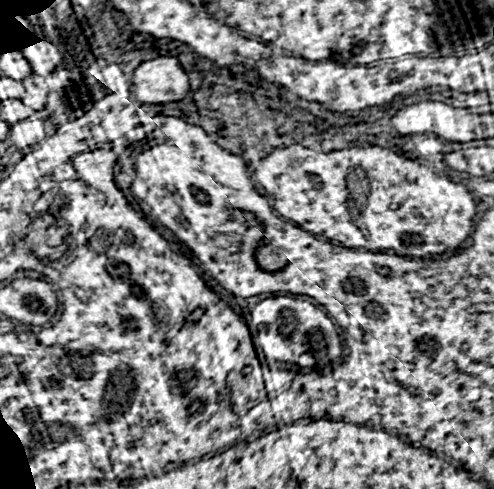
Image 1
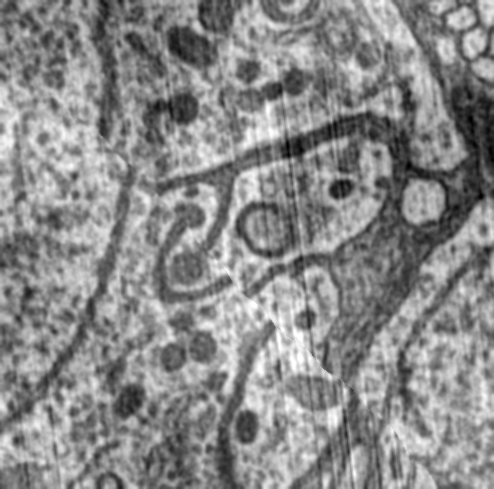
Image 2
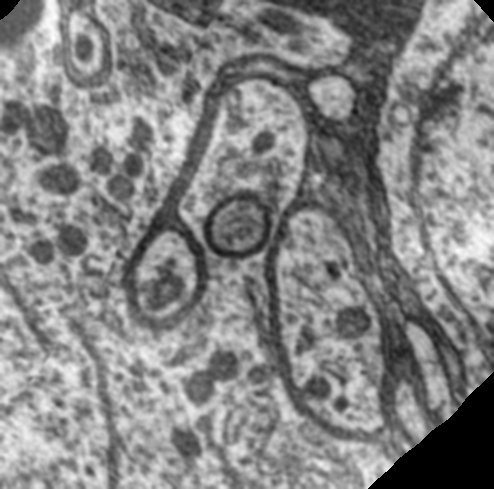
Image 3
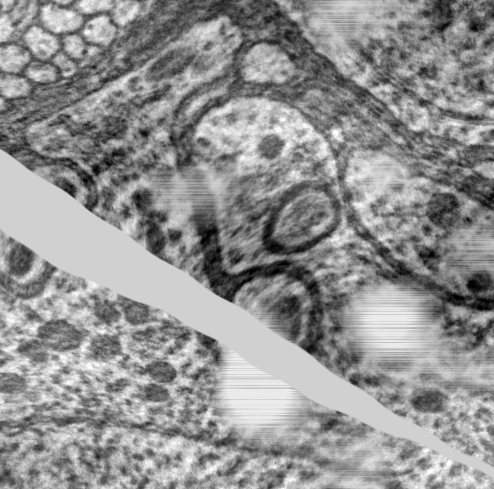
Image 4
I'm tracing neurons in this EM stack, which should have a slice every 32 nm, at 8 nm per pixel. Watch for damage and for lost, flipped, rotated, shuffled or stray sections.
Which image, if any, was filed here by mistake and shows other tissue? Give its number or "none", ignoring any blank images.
none

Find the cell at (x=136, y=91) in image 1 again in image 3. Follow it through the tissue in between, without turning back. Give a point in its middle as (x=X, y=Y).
(x=334, y=97)

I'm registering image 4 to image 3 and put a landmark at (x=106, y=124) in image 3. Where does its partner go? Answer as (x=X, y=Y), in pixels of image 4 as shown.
(x=83, y=286)

